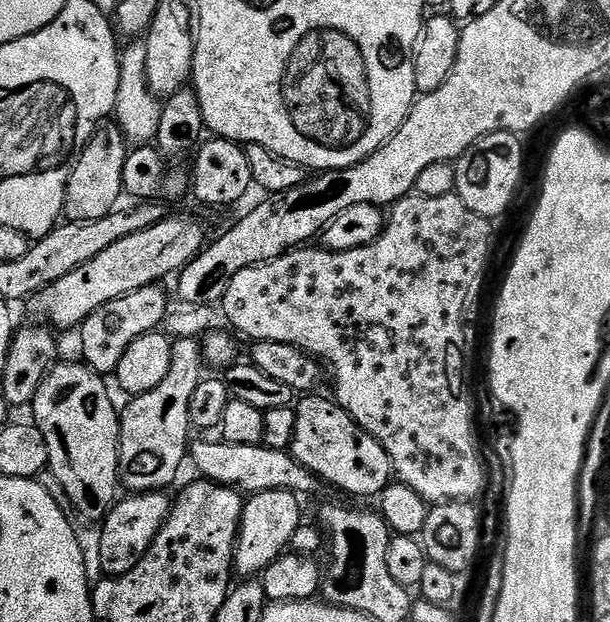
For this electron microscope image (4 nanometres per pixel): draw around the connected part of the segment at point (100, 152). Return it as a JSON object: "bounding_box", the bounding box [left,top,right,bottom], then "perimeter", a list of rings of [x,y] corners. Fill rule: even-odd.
{"bounding_box":[63,125,128,221],"perimeter":[[[118,125],[98,126],[87,145],[79,151],[71,167],[71,175],[67,181],[67,195],[63,201],[66,221],[101,220],[115,213],[120,205],[119,198],[124,197],[123,173],[128,153],[128,143],[119,131]]]}

